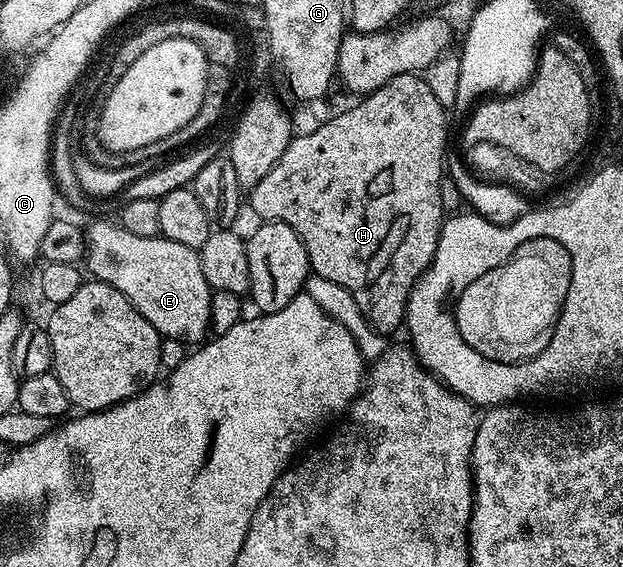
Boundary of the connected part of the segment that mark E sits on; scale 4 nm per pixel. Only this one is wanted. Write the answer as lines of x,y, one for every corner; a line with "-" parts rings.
96,222
92,227
87,227
86,230
86,263
87,262
89,270
87,270
87,273
91,275
95,281
108,282
114,288
118,288
118,292
122,292
122,296
126,296
126,300
130,300
130,304
134,304
138,308
138,312
142,312
142,316
146,316
146,320
150,320
150,324
154,324
154,328
164,338
177,338
177,340
185,344
200,344
205,341
206,335
210,330
210,308
212,307
213,291
208,285
206,276
202,276
202,264
200,263
200,255
197,251
186,248
186,244
174,244
174,240
163,236
143,238
142,236
134,236
134,232
126,232
118,224
112,223
111,226
108,222

